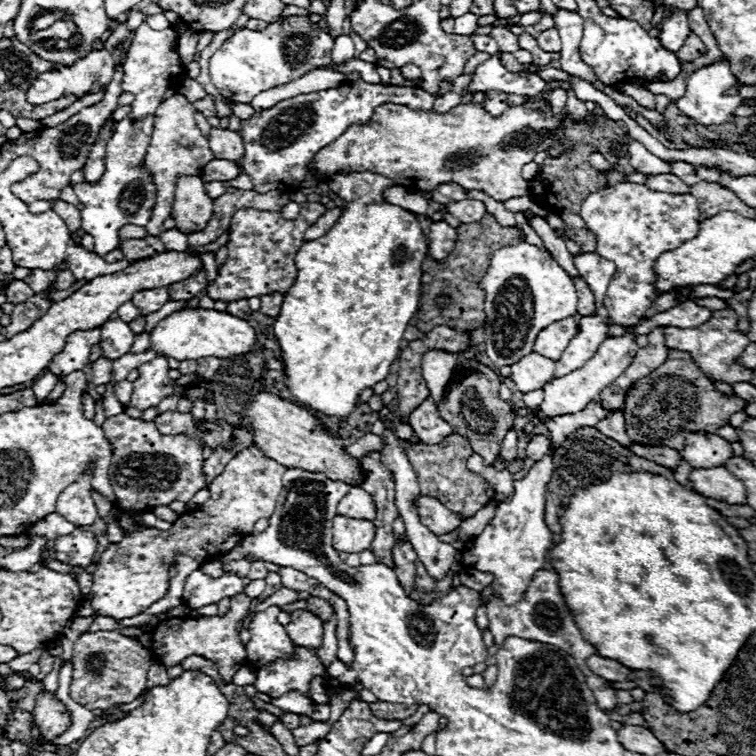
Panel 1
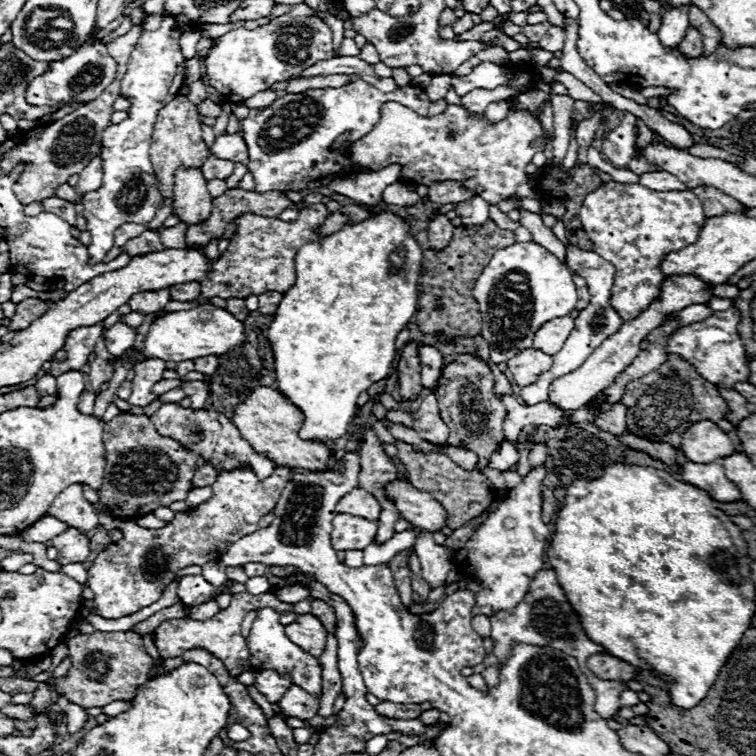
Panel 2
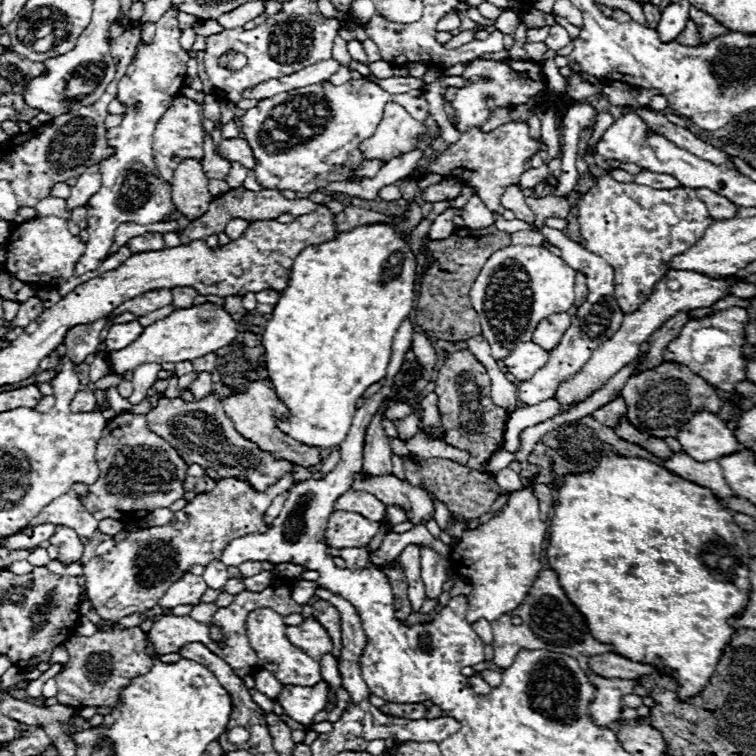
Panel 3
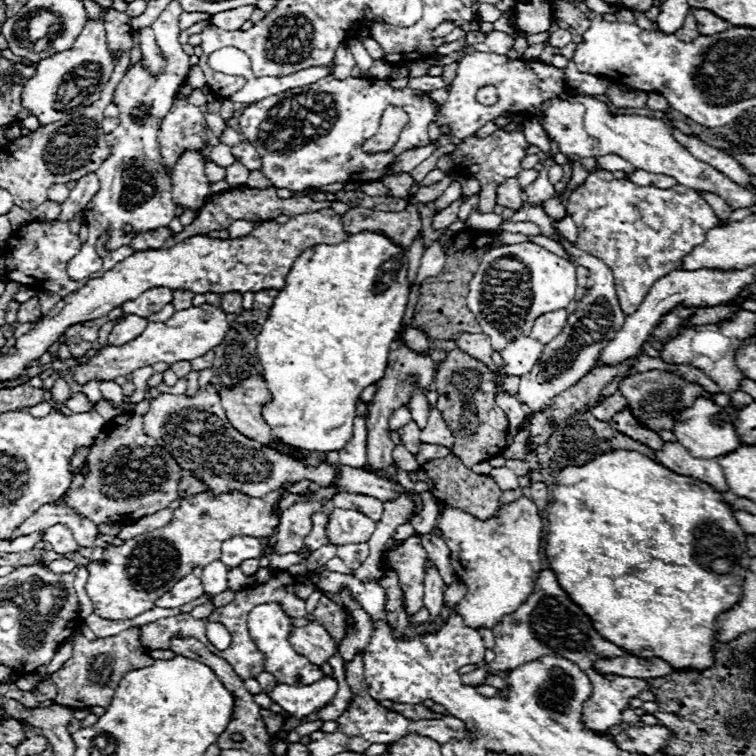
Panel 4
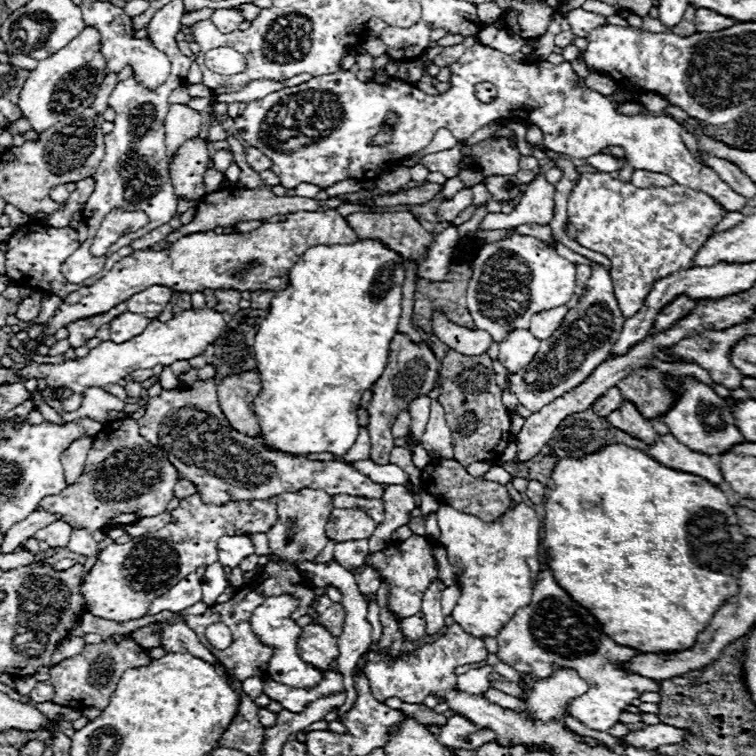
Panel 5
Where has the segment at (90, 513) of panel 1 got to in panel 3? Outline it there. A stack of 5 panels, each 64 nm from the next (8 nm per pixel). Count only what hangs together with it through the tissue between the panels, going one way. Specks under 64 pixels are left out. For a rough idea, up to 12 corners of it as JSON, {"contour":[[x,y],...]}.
{"contour":[[76,492],[42,508],[26,528],[62,524],[90,540],[98,520],[82,508]]}

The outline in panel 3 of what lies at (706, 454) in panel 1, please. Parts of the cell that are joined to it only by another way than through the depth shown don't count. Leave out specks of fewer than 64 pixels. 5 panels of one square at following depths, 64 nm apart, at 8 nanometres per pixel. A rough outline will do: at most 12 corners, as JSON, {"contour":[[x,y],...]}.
{"contour":[[698,410],[678,432],[694,460],[738,452],[718,414]]}

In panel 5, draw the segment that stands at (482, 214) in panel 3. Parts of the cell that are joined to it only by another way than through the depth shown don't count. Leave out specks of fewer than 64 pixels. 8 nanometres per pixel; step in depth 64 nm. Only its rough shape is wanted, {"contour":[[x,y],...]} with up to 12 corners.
{"contour":[[538,176],[512,214],[486,214],[480,230],[550,224],[554,186]]}

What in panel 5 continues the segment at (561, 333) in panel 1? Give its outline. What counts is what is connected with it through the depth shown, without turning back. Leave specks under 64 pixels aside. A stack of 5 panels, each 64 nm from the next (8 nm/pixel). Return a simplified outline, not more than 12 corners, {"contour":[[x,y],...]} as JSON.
{"contour":[[566,306],[542,310],[530,318],[538,340],[550,338],[560,326]]}

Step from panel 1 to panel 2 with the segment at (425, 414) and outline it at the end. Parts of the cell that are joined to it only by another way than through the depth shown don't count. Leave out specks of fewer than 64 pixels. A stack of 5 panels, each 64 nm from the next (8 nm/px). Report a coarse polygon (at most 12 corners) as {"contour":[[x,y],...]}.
{"contour":[[432,392],[414,412],[420,438],[446,444],[448,426]]}

